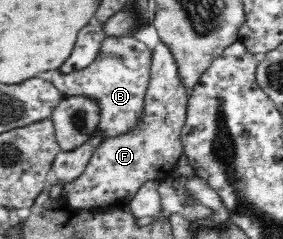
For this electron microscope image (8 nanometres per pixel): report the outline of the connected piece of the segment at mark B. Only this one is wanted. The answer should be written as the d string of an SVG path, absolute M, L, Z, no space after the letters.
M131 36L107 37L97 57L79 71L63 73L53 70L49 80L65 97L88 96L100 106L98 131L104 139L131 132L142 118L148 88L152 51L146 44Z

